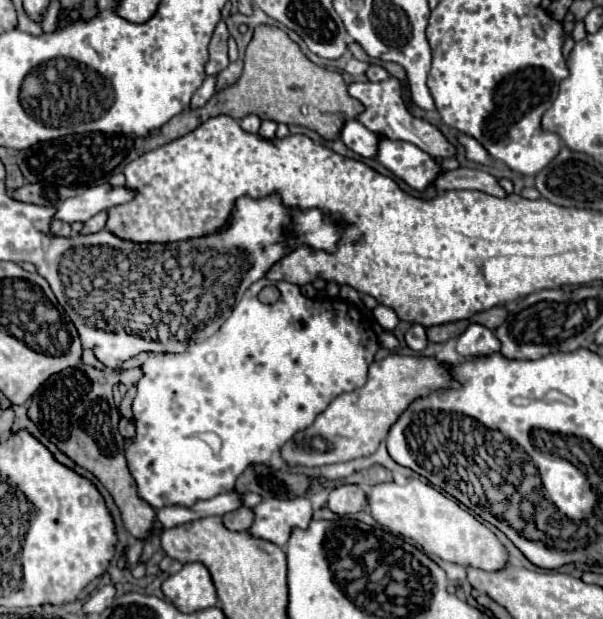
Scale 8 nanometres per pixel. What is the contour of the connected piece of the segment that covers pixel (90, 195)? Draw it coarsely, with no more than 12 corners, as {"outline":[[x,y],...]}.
{"outline":[[109,183],[65,199],[55,219],[85,223],[99,211],[135,197]]}

